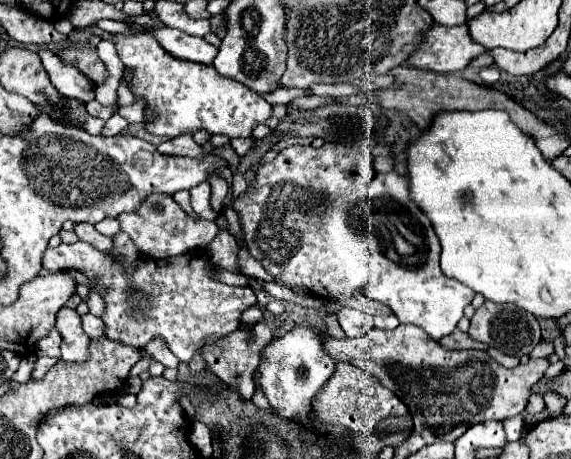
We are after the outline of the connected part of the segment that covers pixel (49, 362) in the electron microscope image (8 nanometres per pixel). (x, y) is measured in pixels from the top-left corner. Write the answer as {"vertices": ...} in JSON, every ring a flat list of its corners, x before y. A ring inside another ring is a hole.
{"vertices":[[40,357,40,359,36,361,36,367,34,367,32,377,34,377,34,379,42,379,44,373,46,373,48,369,52,369,52,365,54,365,56,361,58,361,56,357]]}

